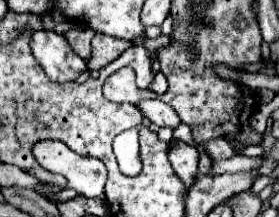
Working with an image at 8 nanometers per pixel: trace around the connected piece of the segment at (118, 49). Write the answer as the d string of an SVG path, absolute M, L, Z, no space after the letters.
M96 34L92 40L92 58L88 60L88 70L100 70L112 60L116 60L126 48L134 46L132 40L124 42L120 38L112 38L106 34Z

